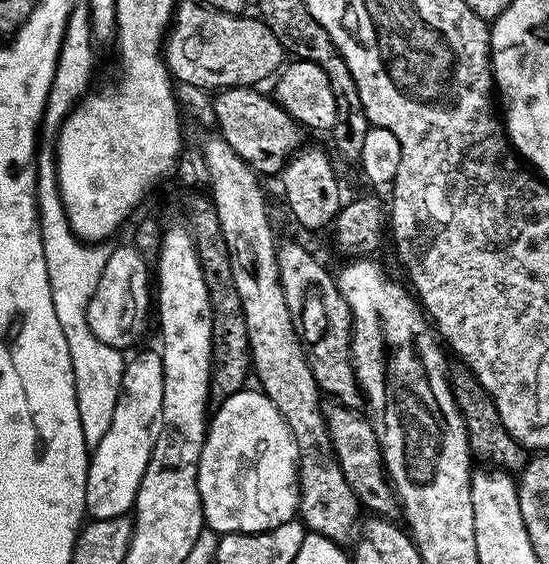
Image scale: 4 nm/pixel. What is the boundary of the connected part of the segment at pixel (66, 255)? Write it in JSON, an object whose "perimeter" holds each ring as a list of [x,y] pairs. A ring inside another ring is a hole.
{"perimeter":[[[39,147],[38,181],[36,194],[38,199],[38,225],[44,242],[44,266],[48,266],[48,286],[52,290],[52,307],[56,309],[56,319],[60,321],[60,330],[68,338],[68,354],[72,354],[72,370],[76,382],[76,406],[80,410],[80,430],[84,430],[84,442],[87,449],[93,450],[108,428],[112,425],[118,395],[121,392],[122,375],[127,361],[119,349],[100,342],[92,334],[88,324],[88,304],[92,294],[96,294],[96,285],[100,283],[100,274],[108,266],[112,251],[106,242],[87,242],[81,240],[72,230],[62,205],[62,195],[58,189],[58,165],[53,147]]]}

